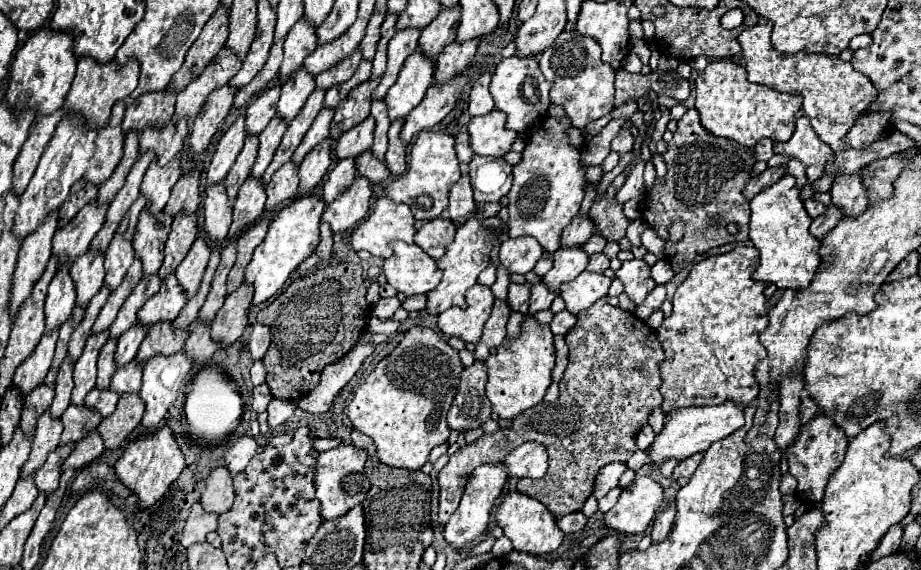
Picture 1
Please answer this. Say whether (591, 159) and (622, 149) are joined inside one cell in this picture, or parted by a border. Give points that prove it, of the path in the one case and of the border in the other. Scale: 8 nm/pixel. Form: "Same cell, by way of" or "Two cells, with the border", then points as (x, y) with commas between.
Two cells, with the border (612, 151), (612, 141), (617, 137), (617, 134), (620, 133), (620, 131), (626, 126)

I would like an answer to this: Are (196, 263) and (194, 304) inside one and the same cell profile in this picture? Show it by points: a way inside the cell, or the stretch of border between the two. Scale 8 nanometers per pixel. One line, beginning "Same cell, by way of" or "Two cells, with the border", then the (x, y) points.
Two cells, with the border (187, 300), (191, 299), (200, 288), (211, 255), (211, 245)

